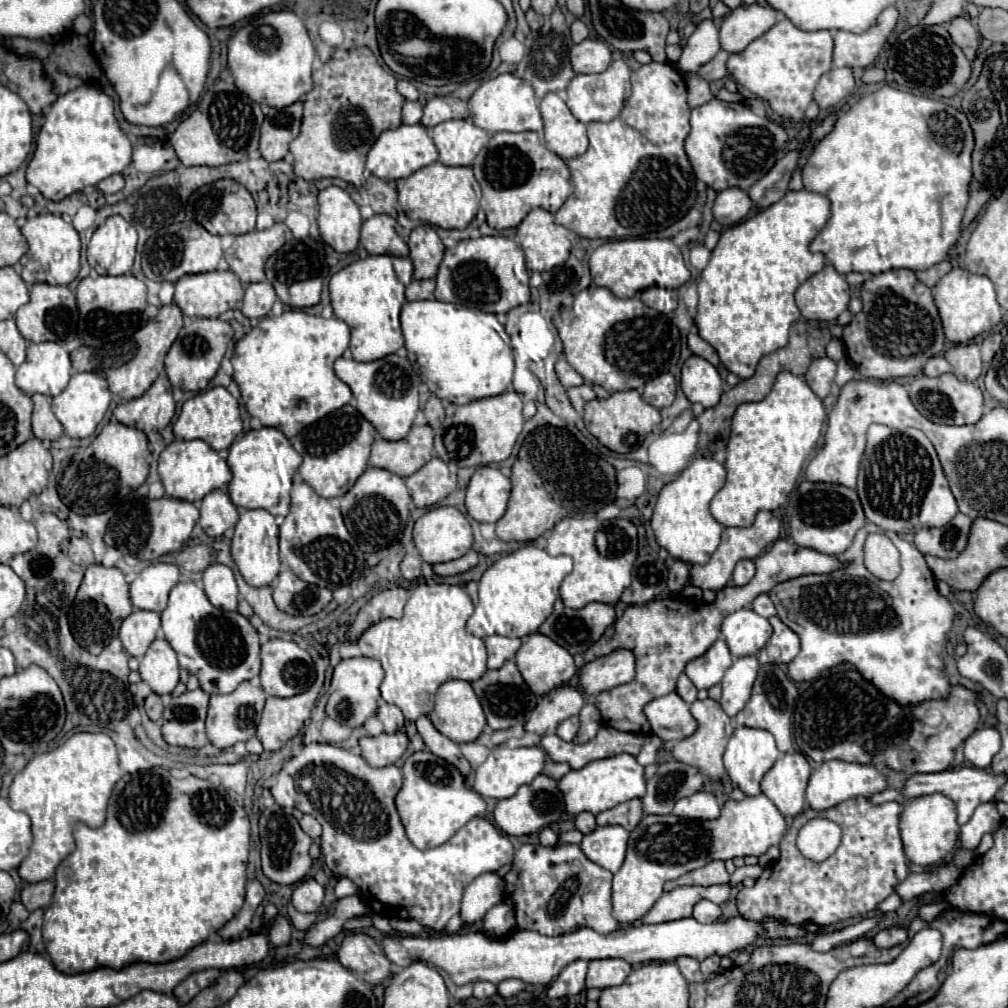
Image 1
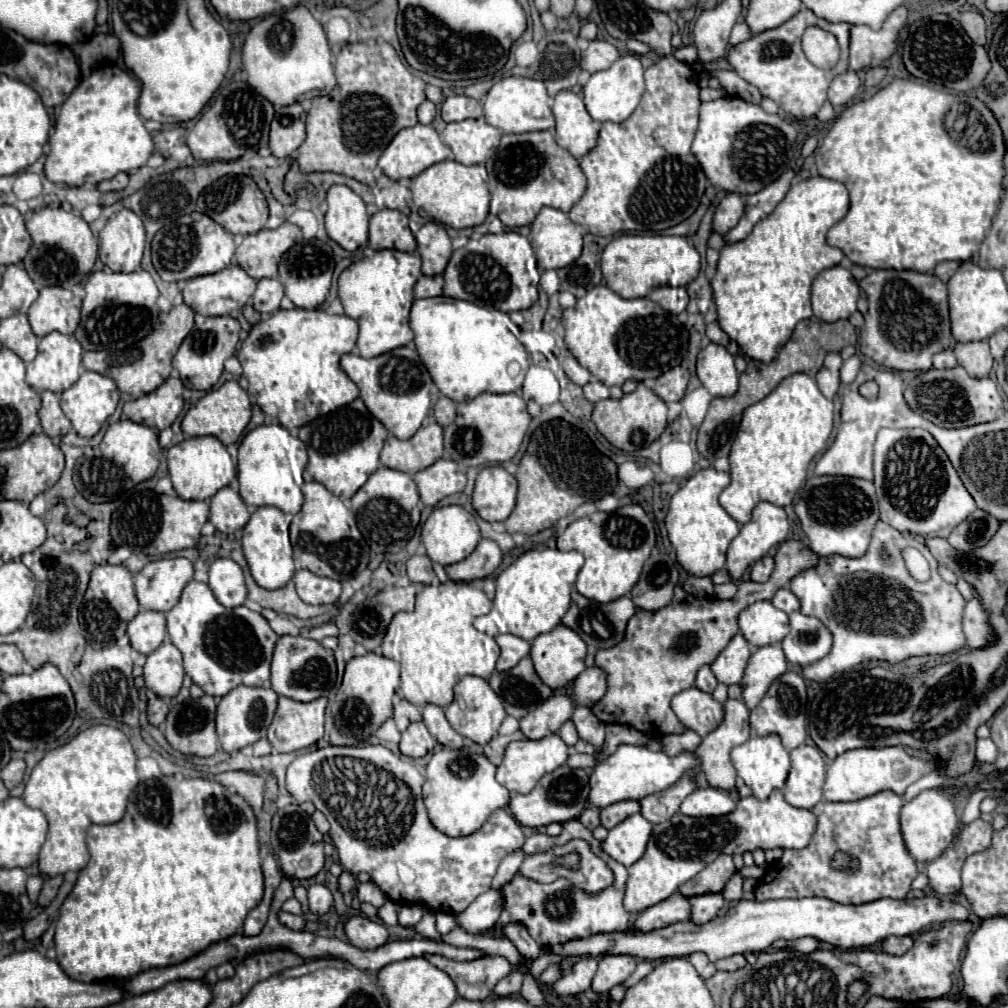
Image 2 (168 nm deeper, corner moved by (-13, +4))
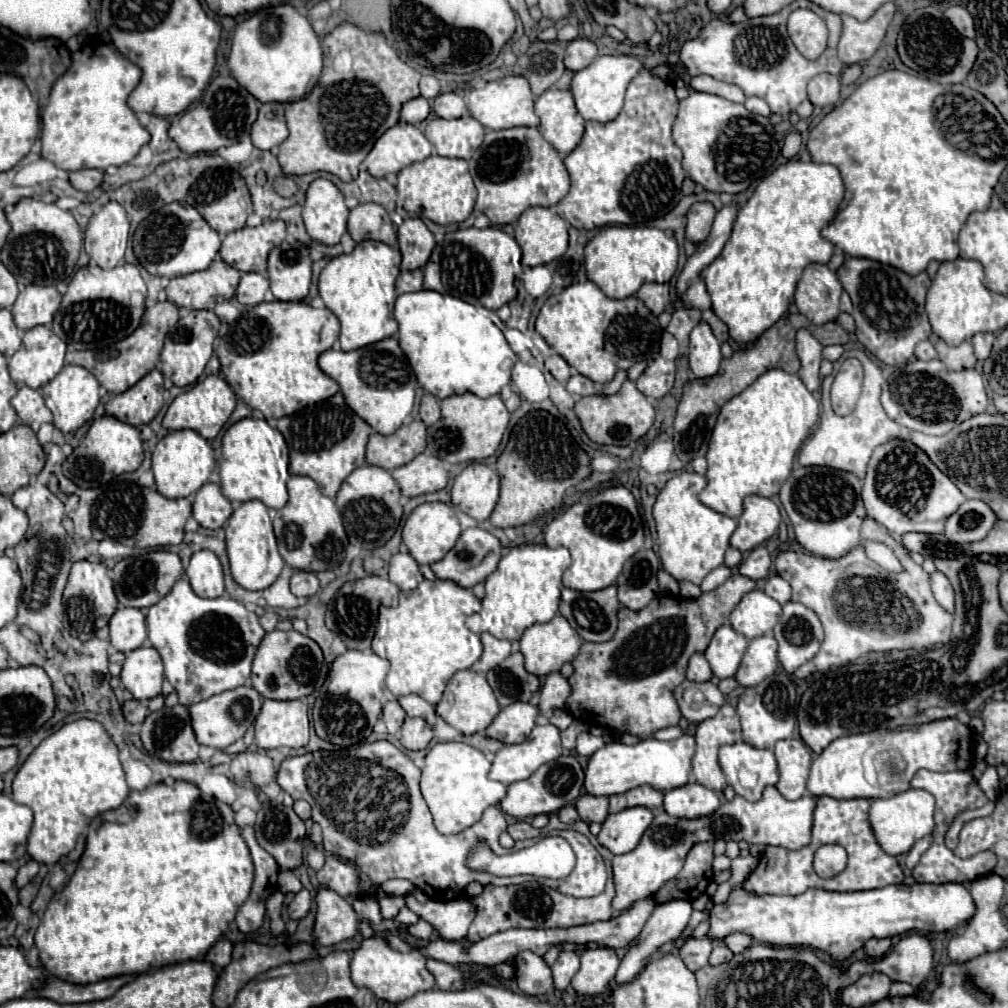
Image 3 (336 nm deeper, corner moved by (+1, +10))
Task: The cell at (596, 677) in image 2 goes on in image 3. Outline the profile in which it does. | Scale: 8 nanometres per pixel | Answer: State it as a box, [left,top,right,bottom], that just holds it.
[538,672,570,718]

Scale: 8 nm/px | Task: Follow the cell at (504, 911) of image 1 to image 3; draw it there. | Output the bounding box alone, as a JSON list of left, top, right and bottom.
[516,950,554,996]

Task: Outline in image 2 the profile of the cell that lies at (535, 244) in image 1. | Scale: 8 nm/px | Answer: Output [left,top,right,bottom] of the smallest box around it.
[530,208,584,270]

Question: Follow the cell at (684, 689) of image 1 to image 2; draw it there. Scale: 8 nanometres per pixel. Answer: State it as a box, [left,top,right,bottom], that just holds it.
[694,666,718,694]

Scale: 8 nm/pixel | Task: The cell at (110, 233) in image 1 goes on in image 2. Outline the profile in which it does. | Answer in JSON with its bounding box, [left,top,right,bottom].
[100,210,146,272]

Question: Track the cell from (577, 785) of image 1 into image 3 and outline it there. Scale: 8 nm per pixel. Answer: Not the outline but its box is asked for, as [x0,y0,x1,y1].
[584,734,696,796]

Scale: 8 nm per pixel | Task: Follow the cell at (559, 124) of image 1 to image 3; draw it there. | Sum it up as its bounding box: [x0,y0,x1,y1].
[534,90,584,156]

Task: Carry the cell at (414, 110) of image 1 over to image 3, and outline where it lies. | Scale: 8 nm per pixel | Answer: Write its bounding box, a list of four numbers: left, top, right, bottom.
[402,96,430,124]

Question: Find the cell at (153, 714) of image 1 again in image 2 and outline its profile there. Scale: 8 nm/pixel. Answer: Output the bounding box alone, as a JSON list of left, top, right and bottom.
[148,696,168,726]

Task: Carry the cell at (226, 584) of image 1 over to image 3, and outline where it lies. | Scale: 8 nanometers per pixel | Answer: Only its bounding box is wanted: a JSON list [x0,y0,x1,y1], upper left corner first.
[186,550,224,598]

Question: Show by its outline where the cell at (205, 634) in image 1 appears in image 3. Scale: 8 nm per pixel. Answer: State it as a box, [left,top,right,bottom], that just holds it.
[146,578,264,706]

